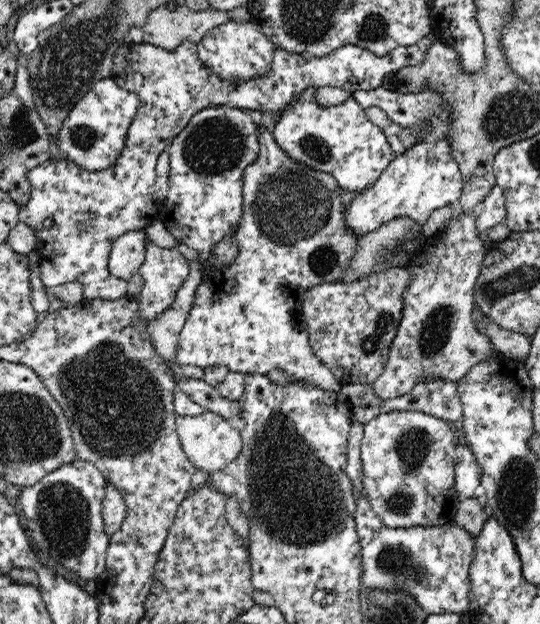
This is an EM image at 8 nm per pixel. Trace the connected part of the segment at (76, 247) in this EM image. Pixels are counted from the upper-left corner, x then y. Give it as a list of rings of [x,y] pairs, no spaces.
[[[430,33],[418,43],[408,46],[400,46],[392,49],[386,55],[376,55],[367,49],[357,45],[346,44],[338,47],[322,57],[308,56],[300,53],[290,53],[285,49],[277,48],[274,52],[273,62],[267,76],[254,78],[250,81],[240,82],[237,86],[222,80],[218,74],[206,68],[200,60],[195,43],[184,39],[176,49],[166,51],[148,42],[132,42],[129,39],[124,43],[118,43],[118,49],[114,51],[112,59],[112,72],[110,78],[124,89],[138,94],[139,108],[129,127],[125,148],[116,165],[108,171],[90,172],[79,168],[65,156],[55,154],[49,160],[43,161],[35,169],[28,171],[30,182],[30,199],[19,207],[19,221],[29,225],[37,231],[37,247],[39,252],[38,266],[41,269],[40,280],[46,287],[54,287],[65,283],[78,282],[83,285],[84,298],[118,299],[126,293],[126,280],[116,278],[108,270],[108,257],[114,241],[122,234],[135,232],[148,227],[148,223],[156,221],[158,209],[154,205],[154,197],[150,195],[150,187],[156,181],[156,165],[158,155],[164,152],[170,141],[186,127],[190,117],[198,113],[200,109],[216,105],[230,105],[232,108],[241,108],[245,111],[270,111],[276,113],[290,105],[290,101],[306,87],[339,87],[350,92],[381,88],[382,79],[386,73],[397,74],[406,65],[418,65],[422,63],[426,49],[430,43],[436,42],[436,37]]]

